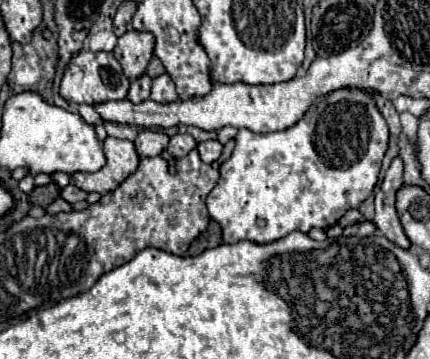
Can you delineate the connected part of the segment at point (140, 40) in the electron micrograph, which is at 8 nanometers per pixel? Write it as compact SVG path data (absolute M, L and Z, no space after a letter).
M126 31L118 37L118 45L114 47L114 57L122 65L122 71L128 79L144 75L152 53L154 35L146 31Z

